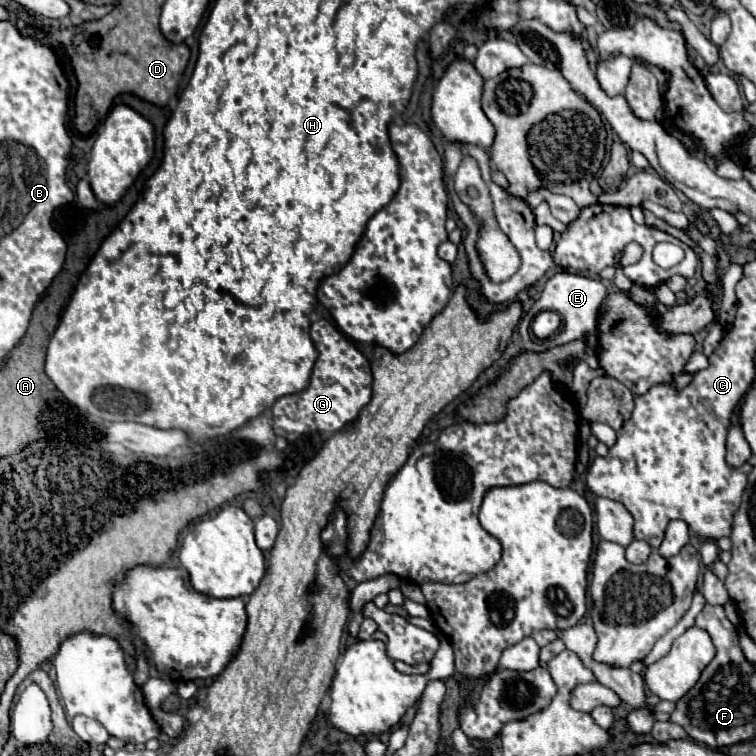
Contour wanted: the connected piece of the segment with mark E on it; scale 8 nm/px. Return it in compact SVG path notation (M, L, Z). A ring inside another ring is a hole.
M560 271L556 273L552 279L548 279L548 283L544 285L544 291L540 295L540 299L530 307L530 311L524 315L524 319L520 319L520 333L522 333L522 349L528 351L546 351L550 347L574 341L584 337L586 333L596 333L596 317L598 317L598 307L602 305L606 297L606 287L602 281L598 279L590 279L578 273L568 273L568 271ZM538 311L556 311L558 315L562 315L562 327L558 333L554 333L548 339L534 339L530 337L530 323L532 319L538 315Z

